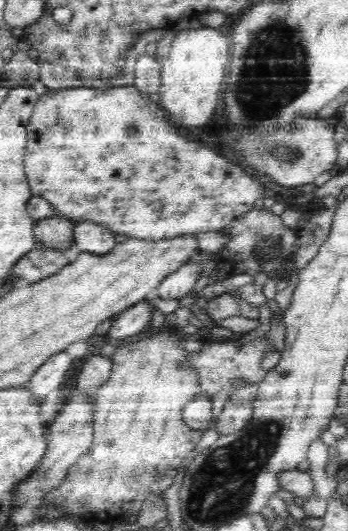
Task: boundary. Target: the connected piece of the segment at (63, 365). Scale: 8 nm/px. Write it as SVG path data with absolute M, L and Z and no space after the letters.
M65 351L58 352L50 356L48 360L36 370L33 376L25 386L33 388L33 392L37 392L39 400L45 400L45 390L57 390L65 381L67 372L73 366L71 357L66 355Z

